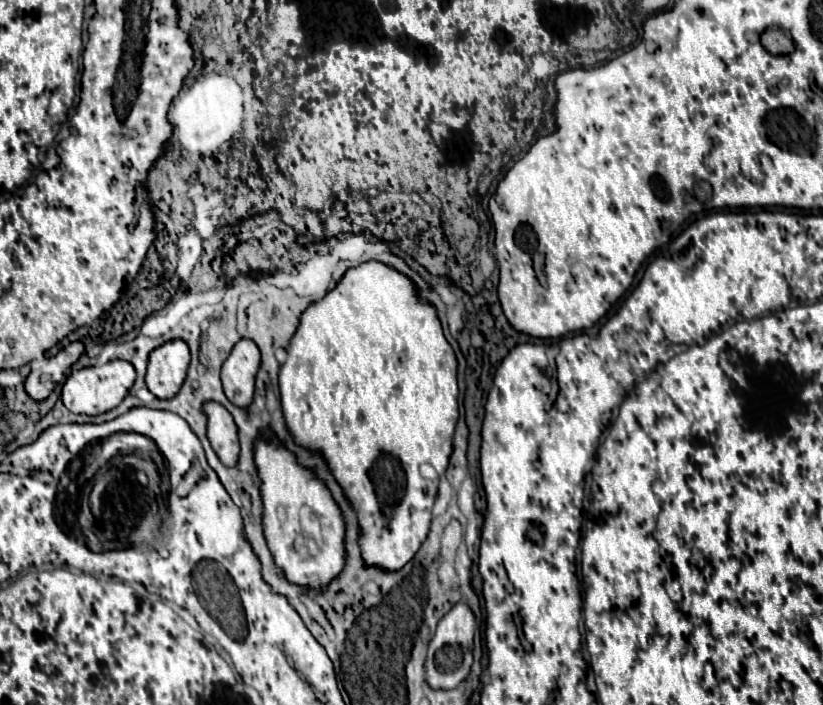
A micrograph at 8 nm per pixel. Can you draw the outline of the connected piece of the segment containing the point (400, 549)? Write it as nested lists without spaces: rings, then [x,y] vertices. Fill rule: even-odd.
[[[365,262],[357,268],[349,268],[341,282],[337,284],[335,290],[327,292],[319,302],[313,302],[305,314],[301,316],[301,326],[297,328],[297,334],[293,336],[289,350],[287,350],[287,362],[281,366],[279,372],[279,390],[281,390],[281,406],[283,406],[283,416],[287,422],[287,428],[295,440],[297,446],[303,446],[311,452],[317,452],[325,458],[329,472],[337,480],[337,484],[343,488],[345,498],[351,502],[357,522],[361,528],[359,536],[359,550],[363,558],[365,568],[379,568],[383,572],[397,572],[401,570],[421,548],[423,540],[429,534],[429,524],[431,524],[431,508],[435,502],[437,494],[437,484],[445,473],[451,450],[453,450],[453,430],[457,424],[457,360],[453,354],[453,348],[443,336],[441,322],[435,314],[435,308],[431,304],[421,304],[415,296],[415,286],[413,282],[403,276],[397,270],[381,264],[381,262]]]

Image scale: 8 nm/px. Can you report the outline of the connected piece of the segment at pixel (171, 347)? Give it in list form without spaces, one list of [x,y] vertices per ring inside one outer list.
[[[171,340],[149,356],[149,366],[147,366],[147,388],[151,390],[153,396],[167,400],[173,398],[187,376],[189,368],[189,346],[181,340]]]

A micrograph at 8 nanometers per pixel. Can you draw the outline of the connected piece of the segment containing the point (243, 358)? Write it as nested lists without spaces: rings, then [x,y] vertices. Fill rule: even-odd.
[[[241,340],[231,350],[231,356],[225,360],[221,370],[221,382],[225,396],[235,406],[249,406],[255,392],[255,376],[259,370],[259,350],[251,340]]]

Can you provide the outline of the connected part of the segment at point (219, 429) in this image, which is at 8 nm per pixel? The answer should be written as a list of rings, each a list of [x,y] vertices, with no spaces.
[[[217,402],[205,404],[205,414],[209,416],[207,436],[217,452],[219,460],[225,466],[235,466],[239,460],[239,436],[237,436],[237,424],[233,422],[233,416]]]

